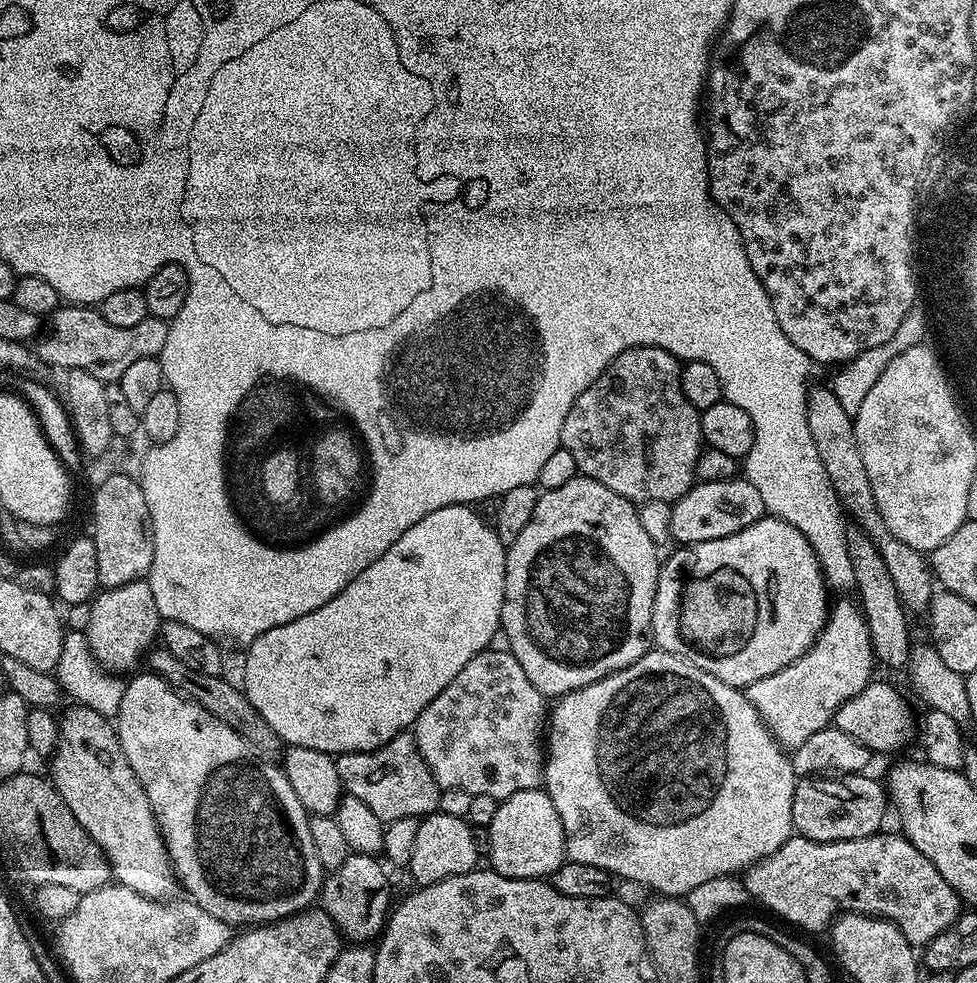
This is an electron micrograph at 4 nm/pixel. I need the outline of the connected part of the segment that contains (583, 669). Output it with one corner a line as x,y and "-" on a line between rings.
577,474
573,480
566,482
566,486
558,486
549,492
540,492
538,506
534,506
534,514
530,522
526,522
522,534
518,534
518,538
514,538
514,542
507,545
506,551
508,553
506,586
500,615
502,636
508,639
507,651
511,652
514,658
518,658
518,666
526,670
526,678
530,678
530,682
534,682
536,689
543,692
545,697
559,698
568,692
585,688
587,684
605,680
615,672
621,672
626,666
638,662
638,658
642,658
644,653
649,651
652,611
662,560
661,557
656,557
658,545
651,540
650,535
646,534
637,505
633,501
622,498
622,494
614,494
614,490
610,490
610,486
602,486
602,482

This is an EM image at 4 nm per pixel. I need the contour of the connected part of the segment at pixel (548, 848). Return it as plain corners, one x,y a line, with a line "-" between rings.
535,788
522,790
518,794
510,794
510,798
499,801
494,818
486,826
488,832
488,860
491,871
515,880
538,880
551,877
565,862
564,831
558,818
558,810
554,810
554,802
547,791

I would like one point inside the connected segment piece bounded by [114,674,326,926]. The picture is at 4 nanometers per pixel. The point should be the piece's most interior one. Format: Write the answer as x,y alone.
239,840

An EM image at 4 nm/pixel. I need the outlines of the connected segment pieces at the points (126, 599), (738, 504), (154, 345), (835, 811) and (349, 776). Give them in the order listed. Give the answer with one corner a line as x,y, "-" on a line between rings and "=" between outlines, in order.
147,579
135,580
126,586
101,591
91,601
88,610
86,635
89,650
105,672
131,673
131,668
139,662
140,655
142,660
145,653
157,643
162,617
154,602
154,590
150,590
=
747,478
705,484
696,482
681,500
672,504
671,539
680,546
710,542
714,538
738,534
738,530
746,530
746,526
765,519
765,516
762,497
=
61,306
50,317
52,333
48,336
48,360
59,370
77,368
94,374
105,382
119,381
122,374
138,358
159,357
166,346
169,321
147,316
134,326
110,326
106,318
92,306
=
844,774
839,778
804,778
794,790
792,803
792,827
799,835
817,844
842,842
854,838
866,838
877,835
884,824
884,811
889,811
890,800
883,783
871,780
868,774
=
411,731
400,732
386,746
369,752
341,752
335,757
341,789
359,798
374,810
379,820
391,822
402,818
423,818
440,807
439,784
432,777

